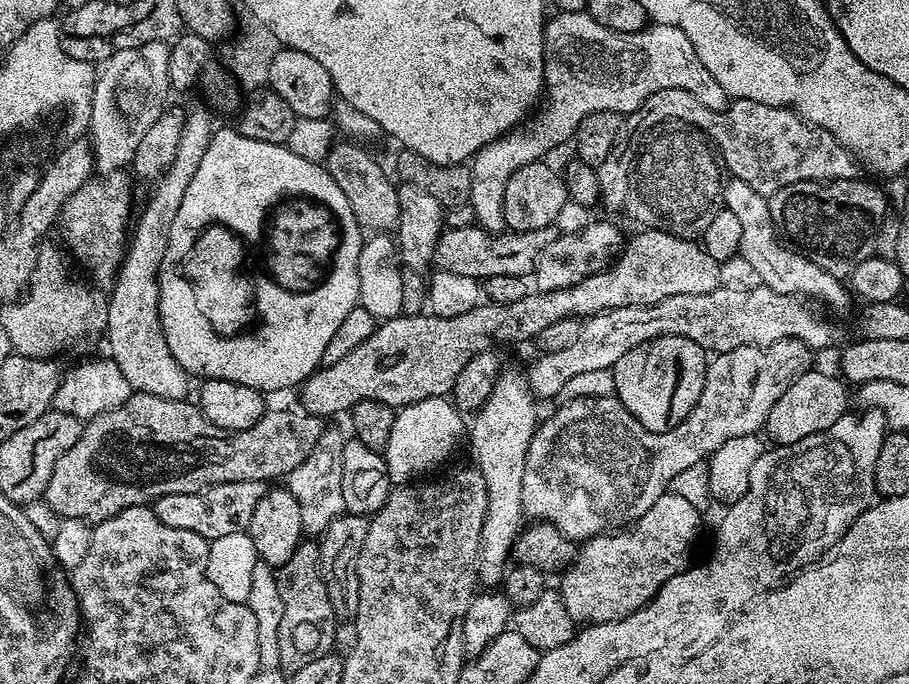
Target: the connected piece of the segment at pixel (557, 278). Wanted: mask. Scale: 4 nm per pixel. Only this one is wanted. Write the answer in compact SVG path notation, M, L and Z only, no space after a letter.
M604 220L598 221L597 224L588 224L577 232L568 232L565 236L564 233L557 235L556 240L550 242L550 246L546 246L546 250L542 250L538 258L534 273L537 284L535 287L542 292L553 292L574 286L590 274L601 272L608 267L620 255L623 245L624 237L622 238L621 232Z

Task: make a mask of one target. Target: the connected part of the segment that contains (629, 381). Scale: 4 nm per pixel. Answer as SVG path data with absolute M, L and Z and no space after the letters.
M659 336L647 340L626 350L626 354L622 354L610 369L614 395L650 431L665 432L668 428L677 428L690 410L694 410L702 394L708 361L705 349L685 336Z

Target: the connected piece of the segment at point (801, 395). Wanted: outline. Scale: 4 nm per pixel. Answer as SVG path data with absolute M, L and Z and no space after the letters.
M809 370L802 373L790 386L786 386L786 394L774 402L774 410L770 410L766 432L773 445L802 442L802 438L810 438L810 434L818 434L822 430L830 430L838 418L848 411L849 385L839 375L827 376L824 372Z

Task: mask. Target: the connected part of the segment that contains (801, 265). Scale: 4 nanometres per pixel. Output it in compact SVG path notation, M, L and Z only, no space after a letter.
M735 178L729 181L722 188L722 204L742 225L739 255L744 256L758 270L763 287L787 296L807 298L809 301L821 300L826 307L836 312L842 311L848 304L849 289L845 281L822 270L822 266L818 266L810 257L785 243L770 214L769 197L758 194L758 190L754 190L754 186L746 186L746 182Z

